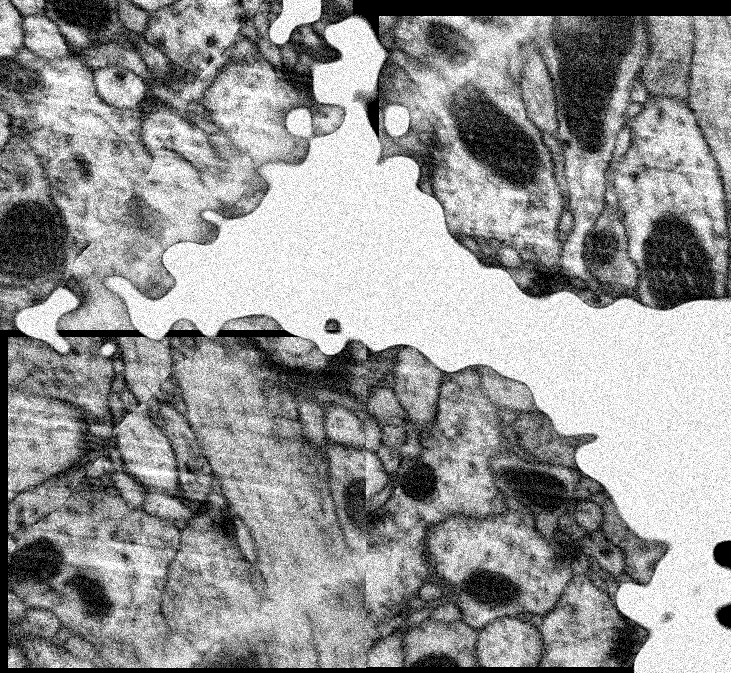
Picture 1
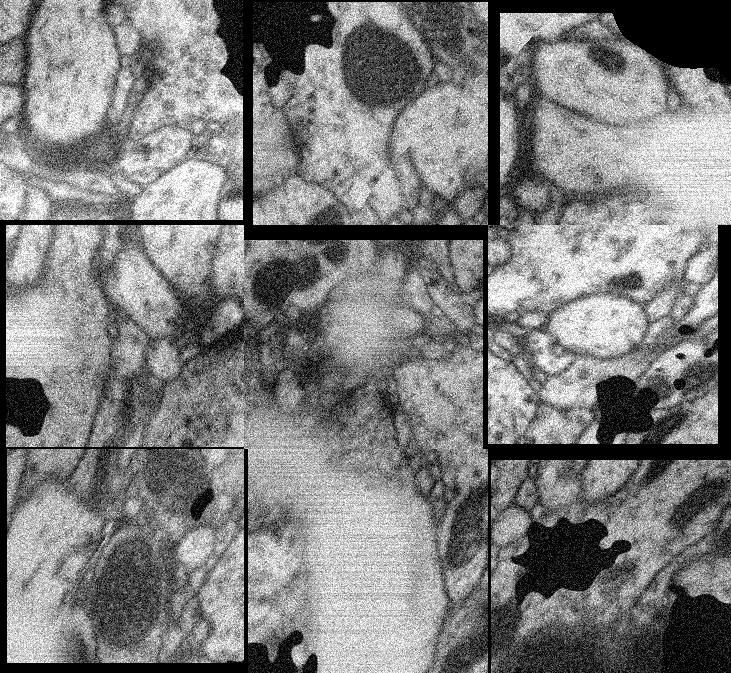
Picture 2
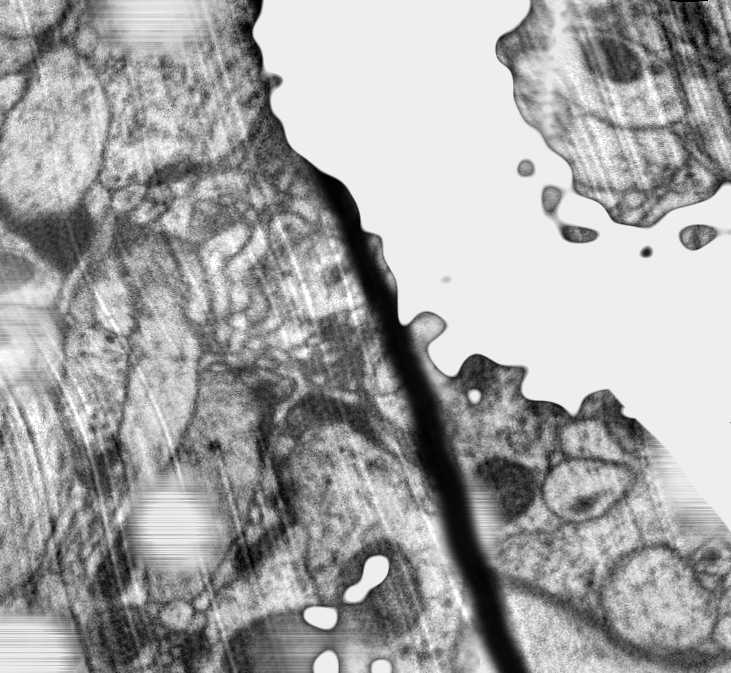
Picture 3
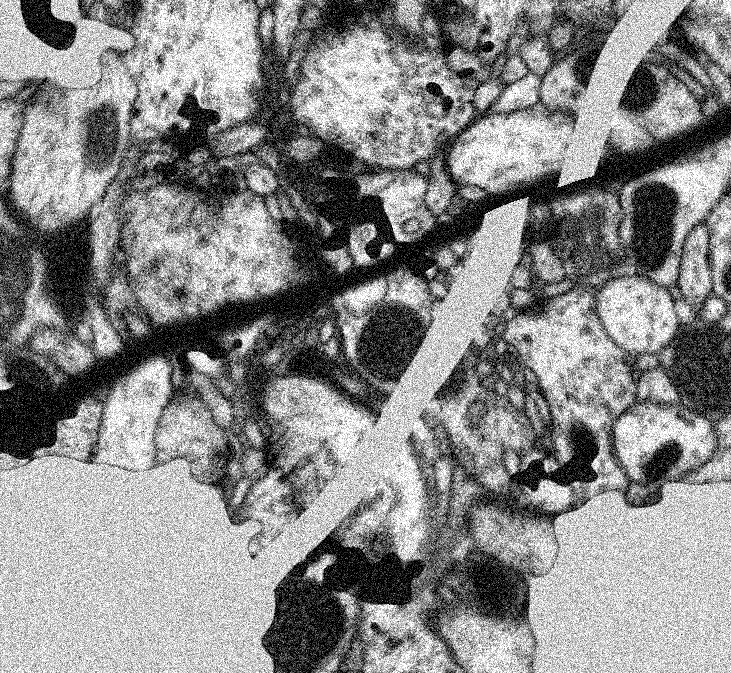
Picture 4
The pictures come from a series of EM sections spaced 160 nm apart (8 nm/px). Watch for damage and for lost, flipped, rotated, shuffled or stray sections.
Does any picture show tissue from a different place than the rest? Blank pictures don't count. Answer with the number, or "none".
none

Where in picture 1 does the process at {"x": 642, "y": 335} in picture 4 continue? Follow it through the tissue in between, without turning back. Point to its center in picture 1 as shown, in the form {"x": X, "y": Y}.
{"x": 508, "y": 650}

